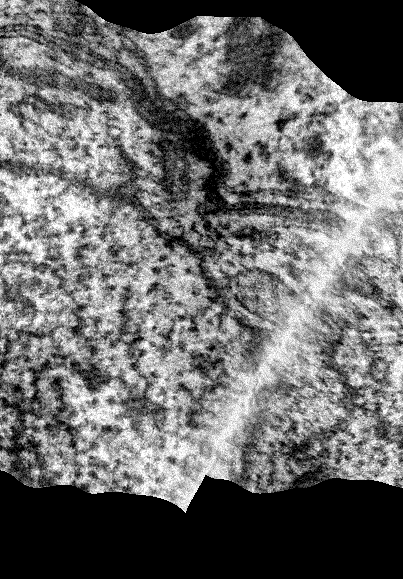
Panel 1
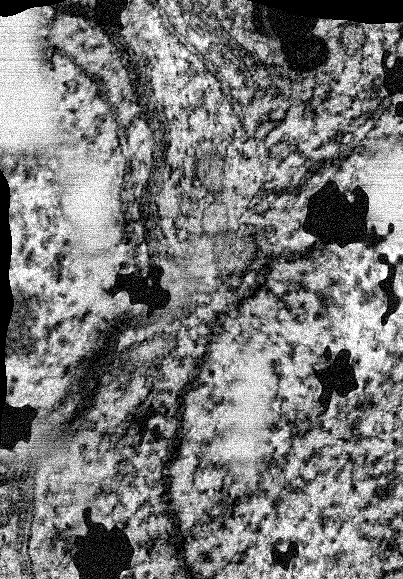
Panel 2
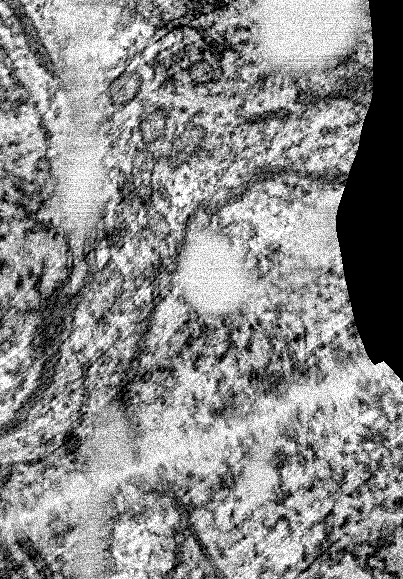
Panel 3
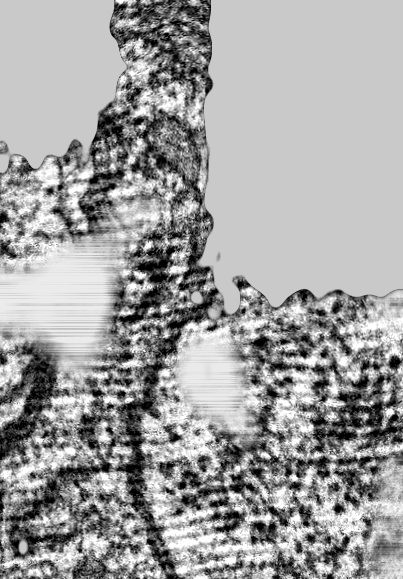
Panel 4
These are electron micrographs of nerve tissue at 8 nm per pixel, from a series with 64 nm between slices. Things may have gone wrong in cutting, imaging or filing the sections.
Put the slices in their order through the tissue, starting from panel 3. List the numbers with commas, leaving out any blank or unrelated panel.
3, 4, 2, 1

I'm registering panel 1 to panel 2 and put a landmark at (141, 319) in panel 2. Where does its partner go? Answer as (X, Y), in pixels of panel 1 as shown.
(212, 184)

